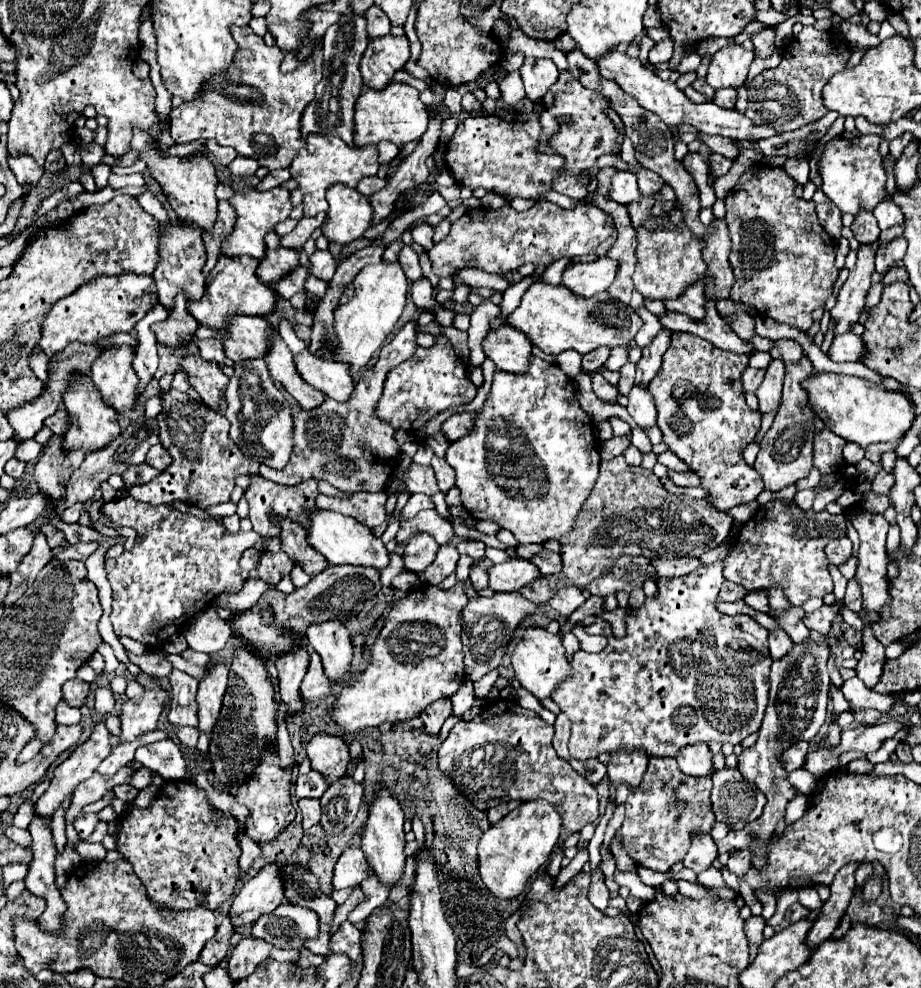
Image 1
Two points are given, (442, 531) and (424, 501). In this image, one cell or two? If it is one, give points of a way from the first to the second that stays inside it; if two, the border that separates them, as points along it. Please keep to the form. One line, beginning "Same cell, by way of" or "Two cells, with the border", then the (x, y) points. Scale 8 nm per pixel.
Two cells, with the border (400, 519), (411, 520), (414, 516), (416, 516), (416, 514), (418, 514), (418, 512), (421, 512), (422, 510), (434, 509)

